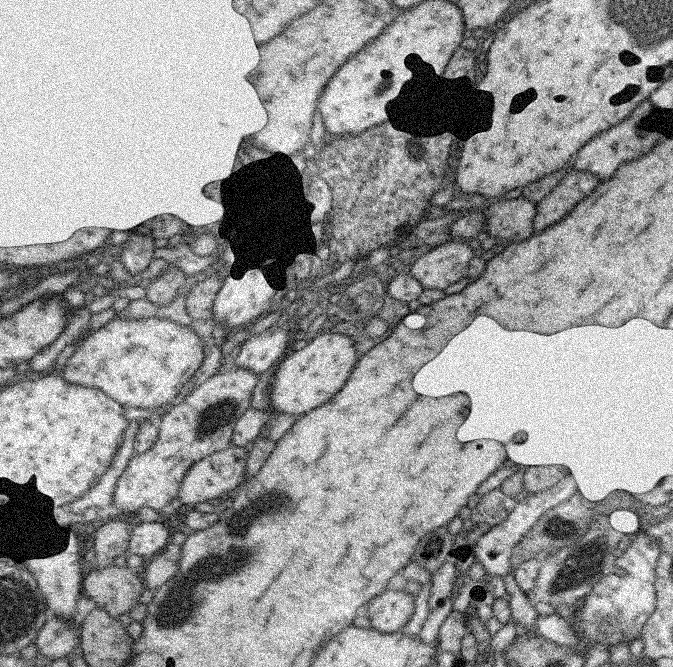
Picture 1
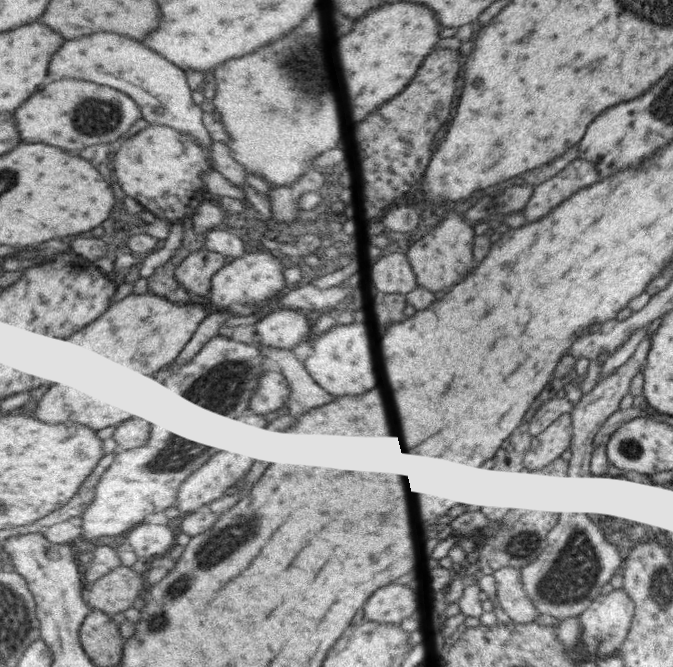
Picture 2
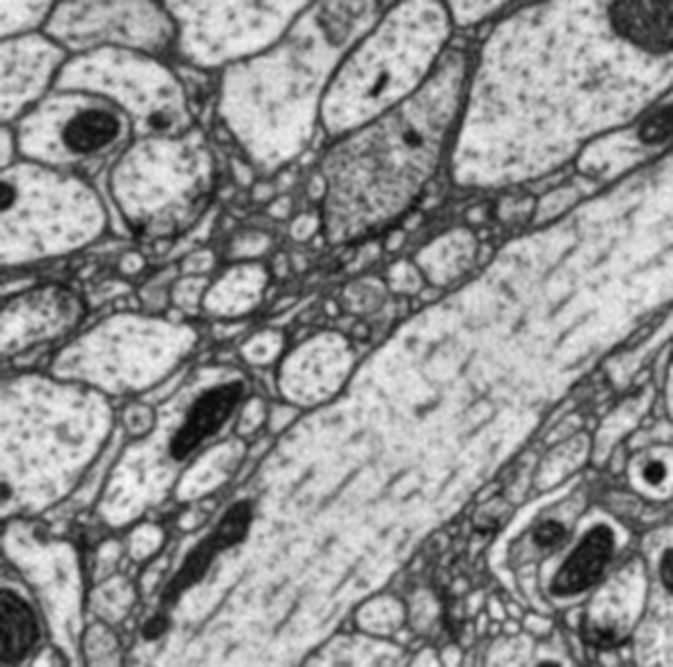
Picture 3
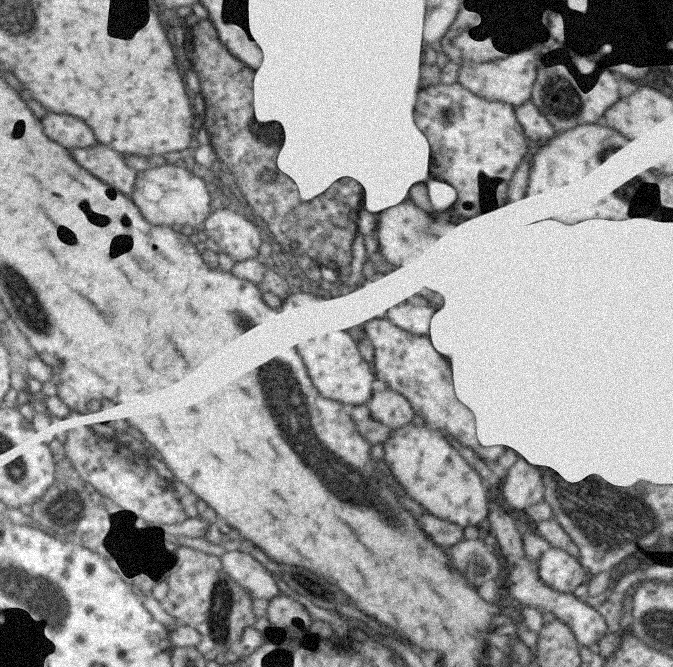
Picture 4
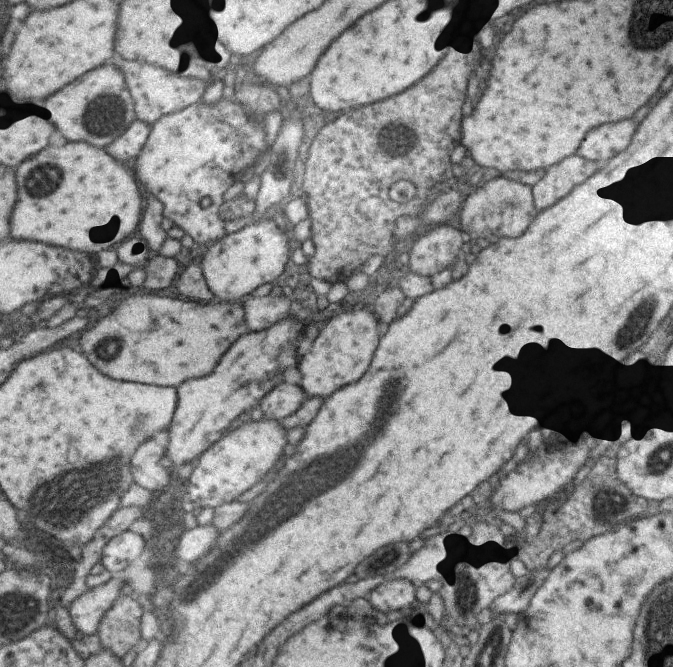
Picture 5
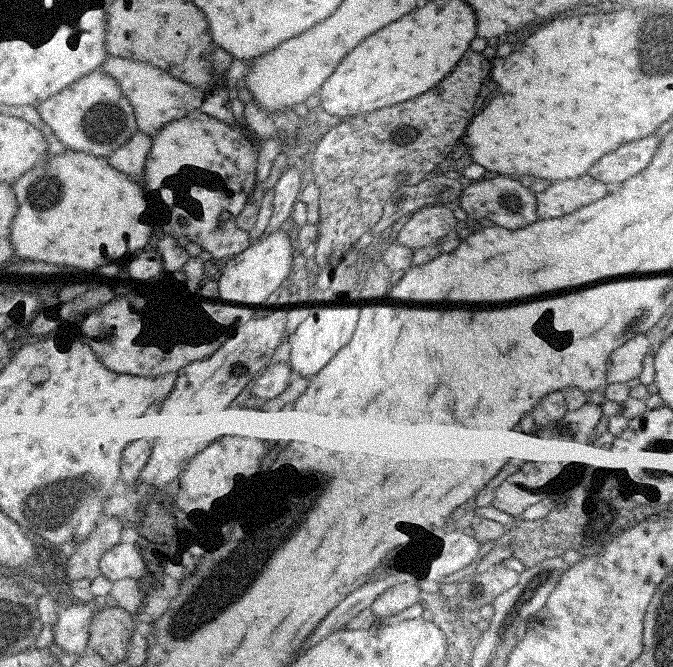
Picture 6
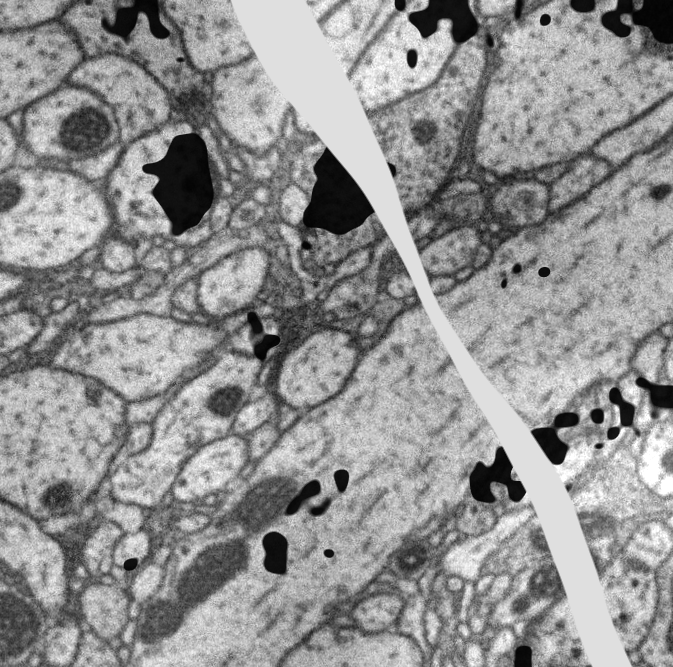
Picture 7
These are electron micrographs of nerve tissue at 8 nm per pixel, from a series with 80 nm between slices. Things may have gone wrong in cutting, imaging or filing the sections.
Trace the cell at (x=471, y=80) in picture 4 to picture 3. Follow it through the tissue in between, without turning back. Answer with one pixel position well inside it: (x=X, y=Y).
(x=155, y=96)

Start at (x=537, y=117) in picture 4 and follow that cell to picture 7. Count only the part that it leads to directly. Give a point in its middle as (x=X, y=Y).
(x=99, y=167)

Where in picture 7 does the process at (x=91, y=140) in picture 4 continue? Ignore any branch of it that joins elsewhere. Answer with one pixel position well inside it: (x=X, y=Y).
(x=643, y=134)

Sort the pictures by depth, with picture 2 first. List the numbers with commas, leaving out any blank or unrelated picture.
2, 3, 1, 7, 6, 5, 4

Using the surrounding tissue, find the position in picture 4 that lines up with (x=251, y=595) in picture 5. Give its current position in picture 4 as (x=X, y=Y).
(x=432, y=620)

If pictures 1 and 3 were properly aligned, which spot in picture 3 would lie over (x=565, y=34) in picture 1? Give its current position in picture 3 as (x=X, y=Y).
(x=568, y=41)

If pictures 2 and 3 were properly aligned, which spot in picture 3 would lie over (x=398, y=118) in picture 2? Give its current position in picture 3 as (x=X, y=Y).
(x=414, y=114)

